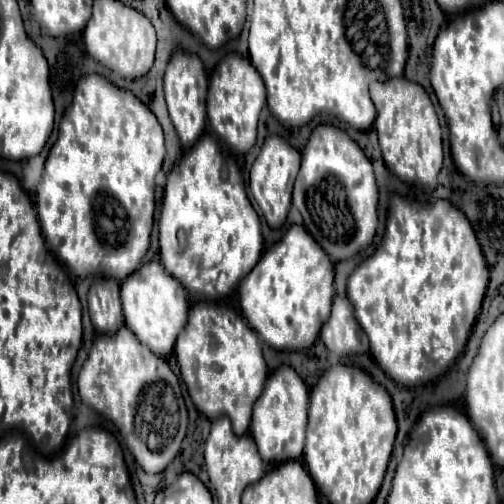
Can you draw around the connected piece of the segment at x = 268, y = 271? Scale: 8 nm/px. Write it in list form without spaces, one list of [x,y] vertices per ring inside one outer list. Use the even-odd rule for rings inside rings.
[[[291,226],[281,242],[271,246],[257,262],[253,272],[239,284],[239,304],[247,324],[275,350],[307,350],[319,336],[321,326],[329,320],[333,304],[333,262],[325,250],[305,232],[303,226]]]

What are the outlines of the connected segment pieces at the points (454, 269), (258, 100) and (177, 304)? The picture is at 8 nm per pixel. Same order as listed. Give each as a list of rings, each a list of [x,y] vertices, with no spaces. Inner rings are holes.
[[[393,196],[381,246],[373,256],[363,260],[347,282],[347,298],[353,304],[353,314],[369,338],[371,354],[379,368],[397,384],[413,388],[431,382],[447,372],[465,350],[469,332],[479,316],[483,294],[487,290],[489,270],[473,228],[465,214],[445,200],[431,206],[409,202]]]
[[[229,54],[211,74],[207,92],[207,118],[209,118],[213,132],[219,136],[219,140],[227,144],[229,152],[233,152],[235,156],[245,154],[255,146],[257,122],[259,122],[263,104],[265,104],[265,84],[261,84],[261,76],[257,76],[257,70],[253,68],[253,64],[249,64],[249,60],[239,54]]]
[[[149,262],[141,270],[133,272],[129,280],[121,284],[121,300],[123,300],[123,316],[125,316],[125,326],[139,338],[141,344],[145,344],[153,354],[157,356],[167,356],[179,332],[187,324],[187,310],[189,310],[189,300],[185,288],[173,280],[159,262]]]

